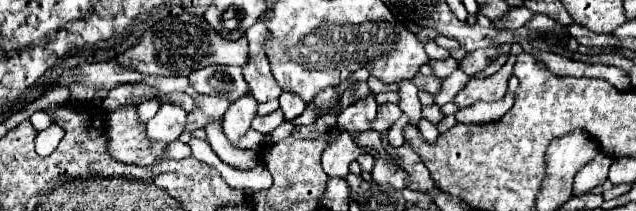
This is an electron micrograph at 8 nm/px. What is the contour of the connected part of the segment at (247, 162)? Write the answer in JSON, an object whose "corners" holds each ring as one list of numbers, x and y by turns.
{"corners":[[211,122,211,124,207,124,205,132,207,132,207,140,209,140,211,148,215,150,215,154,217,154,225,164,229,164,231,168,237,168,237,170,253,170,253,168,257,168,257,166,261,164,259,152,233,148,233,146,229,144,229,140,225,138,221,124]]}

